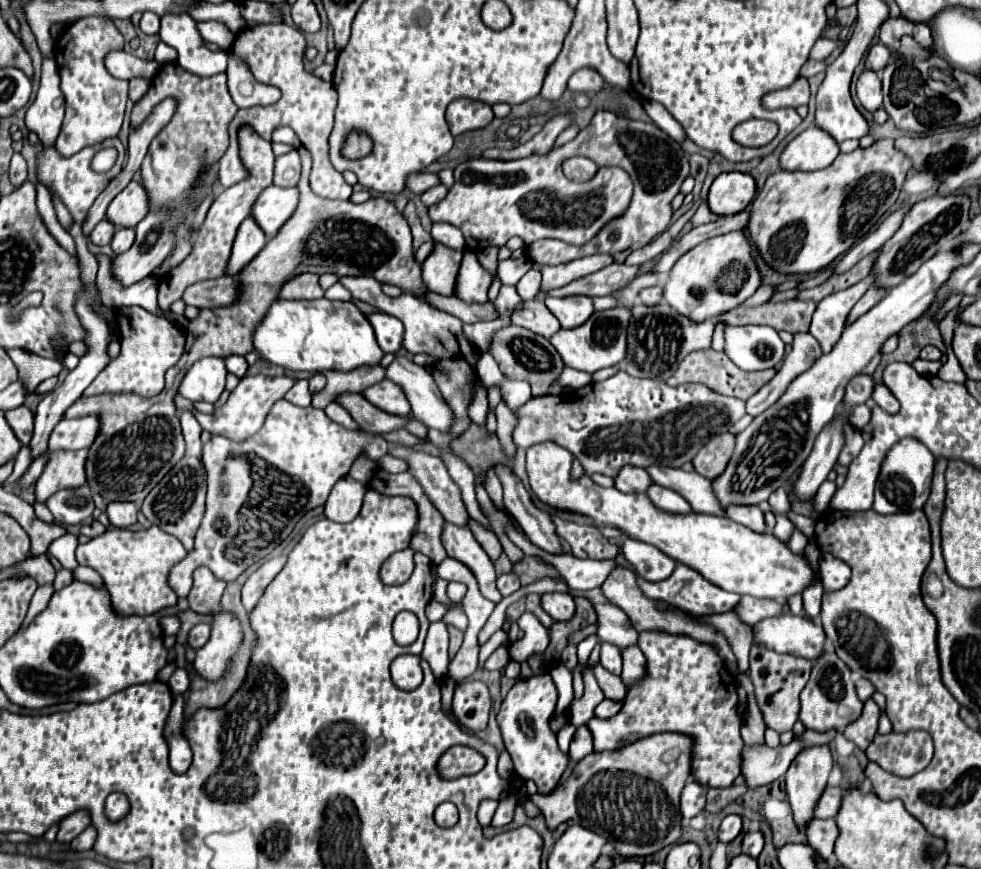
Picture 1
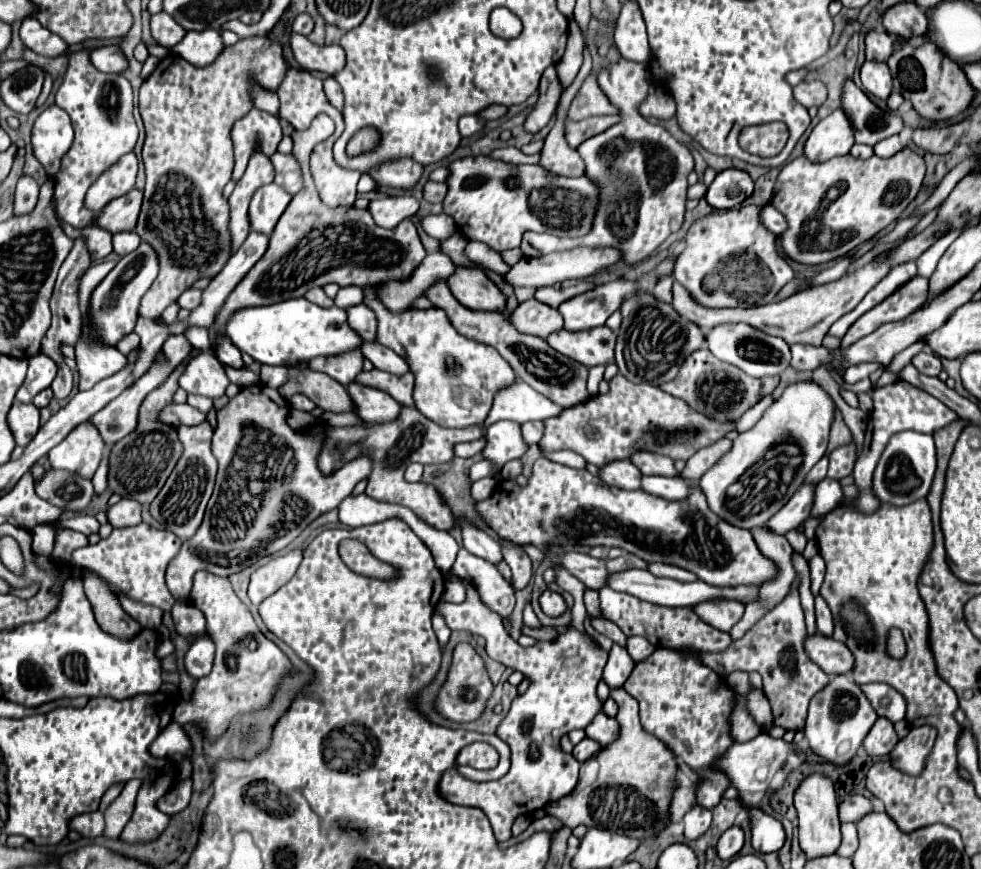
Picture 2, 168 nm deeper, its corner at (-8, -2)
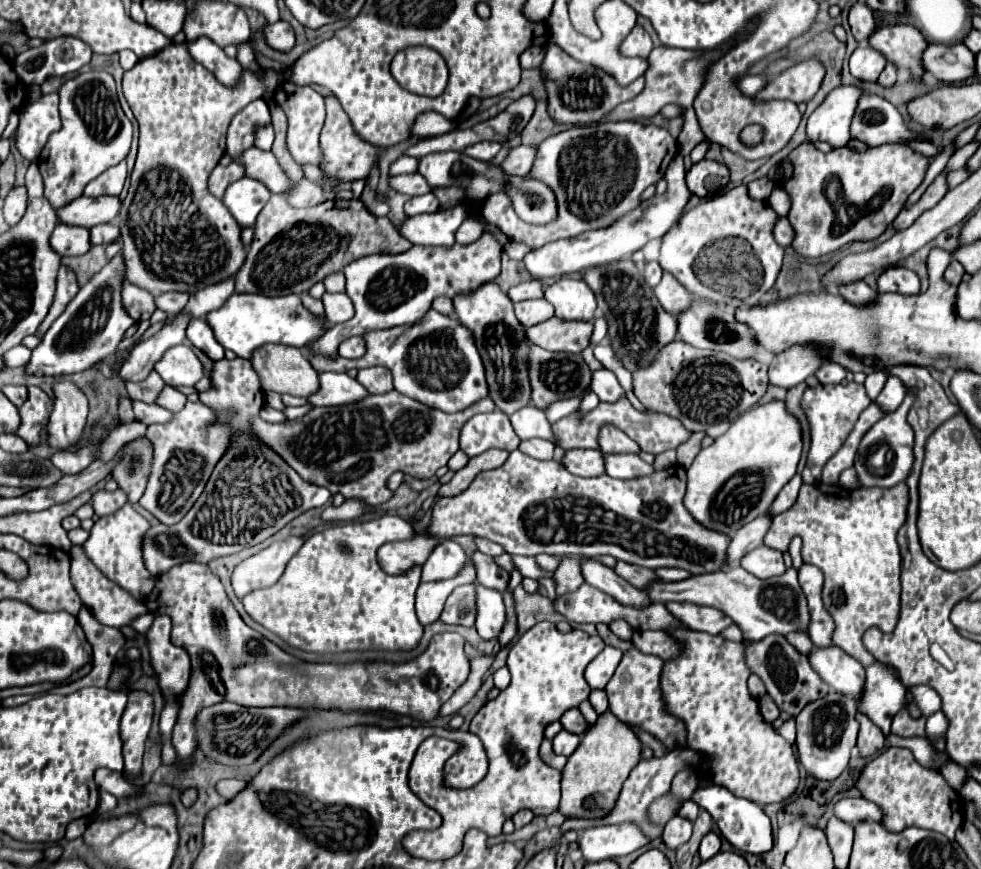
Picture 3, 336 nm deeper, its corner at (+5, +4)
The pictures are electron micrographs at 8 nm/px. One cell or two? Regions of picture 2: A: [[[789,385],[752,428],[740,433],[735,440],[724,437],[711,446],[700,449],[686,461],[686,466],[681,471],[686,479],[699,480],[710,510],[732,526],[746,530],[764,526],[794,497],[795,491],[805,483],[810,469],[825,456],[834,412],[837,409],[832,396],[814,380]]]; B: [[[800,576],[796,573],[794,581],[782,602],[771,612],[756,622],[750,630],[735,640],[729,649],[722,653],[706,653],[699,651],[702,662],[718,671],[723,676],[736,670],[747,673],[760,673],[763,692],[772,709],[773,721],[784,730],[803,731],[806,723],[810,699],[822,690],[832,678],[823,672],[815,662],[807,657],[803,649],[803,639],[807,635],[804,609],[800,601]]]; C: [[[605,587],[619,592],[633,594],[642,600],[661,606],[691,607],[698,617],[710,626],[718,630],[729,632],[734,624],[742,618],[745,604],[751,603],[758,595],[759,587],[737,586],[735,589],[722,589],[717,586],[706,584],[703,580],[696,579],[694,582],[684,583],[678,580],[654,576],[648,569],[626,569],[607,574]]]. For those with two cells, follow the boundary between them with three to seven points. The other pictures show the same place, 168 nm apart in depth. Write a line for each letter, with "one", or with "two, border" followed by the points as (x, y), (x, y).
A: two, border (733, 440), (730, 449), (698, 479)
B: one
C: two, border (744, 604), (739, 600), (717, 597), (700, 601), (691, 607)

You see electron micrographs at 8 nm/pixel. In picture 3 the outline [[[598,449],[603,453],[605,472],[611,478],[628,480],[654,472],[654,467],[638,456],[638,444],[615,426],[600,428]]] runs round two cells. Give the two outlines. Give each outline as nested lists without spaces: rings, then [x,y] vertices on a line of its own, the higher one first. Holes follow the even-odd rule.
[[[605,425],[598,433],[598,449],[601,453],[639,453],[635,441],[629,439],[619,428]]]
[[[603,453],[604,468],[611,478],[628,480],[647,476],[654,467],[638,456],[638,453]]]

